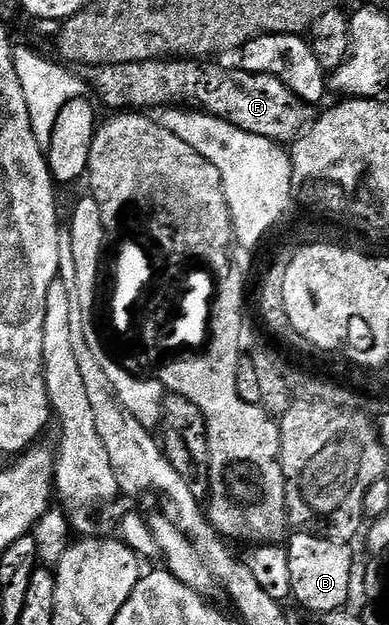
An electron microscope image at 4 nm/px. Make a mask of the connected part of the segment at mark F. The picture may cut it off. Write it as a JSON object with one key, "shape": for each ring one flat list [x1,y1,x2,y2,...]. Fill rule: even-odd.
{"shape":[[163,57,149,59,143,63,117,63,116,65,83,66,80,74,89,90,95,91,99,99,110,109,197,109,215,115,244,133,256,133,275,145,288,145,297,139,316,117,315,108,297,97,282,81,268,73,256,73,235,69,229,71,218,61,199,61,185,57]]}

